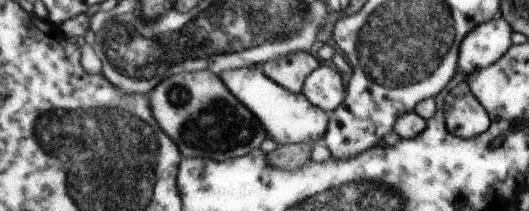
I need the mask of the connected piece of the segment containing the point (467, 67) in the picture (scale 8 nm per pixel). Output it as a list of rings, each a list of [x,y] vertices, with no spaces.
[[[500,16],[476,26],[460,44],[457,69],[468,75],[495,64],[513,46],[513,32]]]

